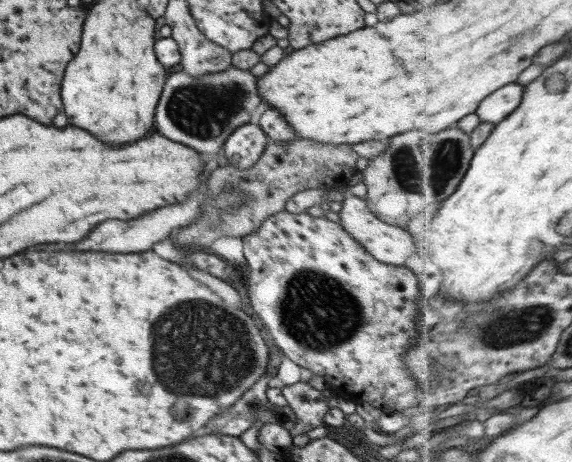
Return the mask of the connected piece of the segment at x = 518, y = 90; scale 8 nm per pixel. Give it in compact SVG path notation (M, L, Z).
M520 82L507 85L494 92L478 109L482 123L502 123L524 103L526 86Z

